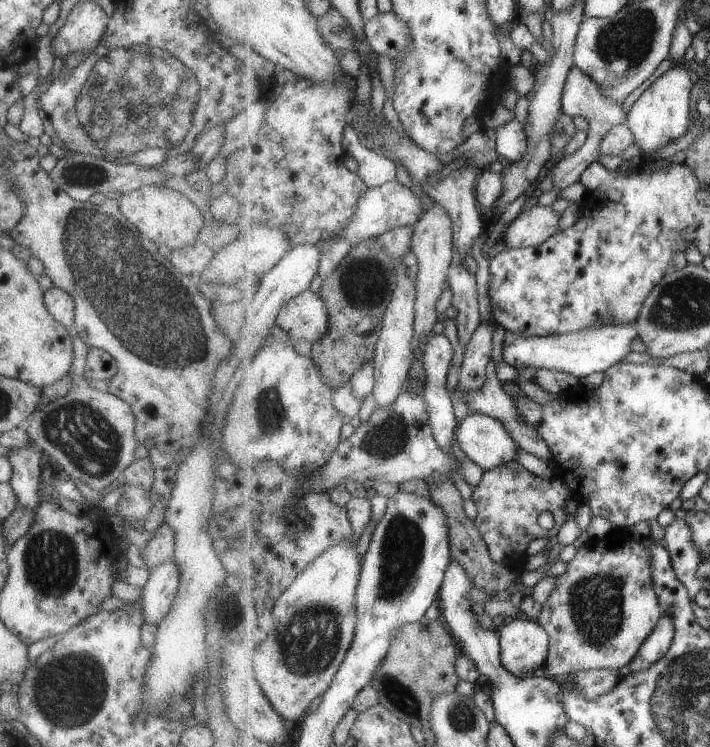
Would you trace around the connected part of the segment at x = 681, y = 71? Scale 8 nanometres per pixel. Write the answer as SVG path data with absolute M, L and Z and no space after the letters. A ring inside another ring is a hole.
M675 64L652 82L634 102L628 113L627 123L635 136L634 142L637 142L641 154L644 154L643 160L652 160L651 156L655 156L661 148L677 142L681 136L687 134L691 126L688 100L691 100L693 84L686 65Z

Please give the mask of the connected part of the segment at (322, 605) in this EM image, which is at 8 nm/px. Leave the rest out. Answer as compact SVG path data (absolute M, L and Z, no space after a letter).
M353 537L345 538L341 544L325 550L321 558L311 562L311 566L307 566L307 570L299 574L275 604L275 624L272 633L261 641L261 646L256 650L254 670L263 692L285 719L300 723L309 713L311 702L331 688L335 674L346 661L358 625L357 593L363 561Z

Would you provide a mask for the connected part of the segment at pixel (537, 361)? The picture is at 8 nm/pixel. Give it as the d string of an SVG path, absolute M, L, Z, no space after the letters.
M637 323L608 324L602 327L589 327L569 334L549 336L525 336L506 332L503 341L503 360L515 368L537 368L568 372L573 376L583 378L593 372L605 372L614 364L620 363L635 342L640 338Z

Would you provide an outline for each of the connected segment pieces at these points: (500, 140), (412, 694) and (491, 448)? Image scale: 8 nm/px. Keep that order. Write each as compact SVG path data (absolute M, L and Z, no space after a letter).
M517 118L509 120L507 124L501 125L497 130L495 148L501 156L506 157L509 162L519 162L529 148L529 138L525 127Z
M441 617L434 620L423 618L419 622L405 624L395 632L389 654L369 685L378 691L379 702L405 722L415 727L425 723L430 725L435 696L455 692L461 682L458 673L460 655L458 640L444 620Z
M469 412L455 435L466 456L486 471L517 459L520 446L503 422L489 415Z

